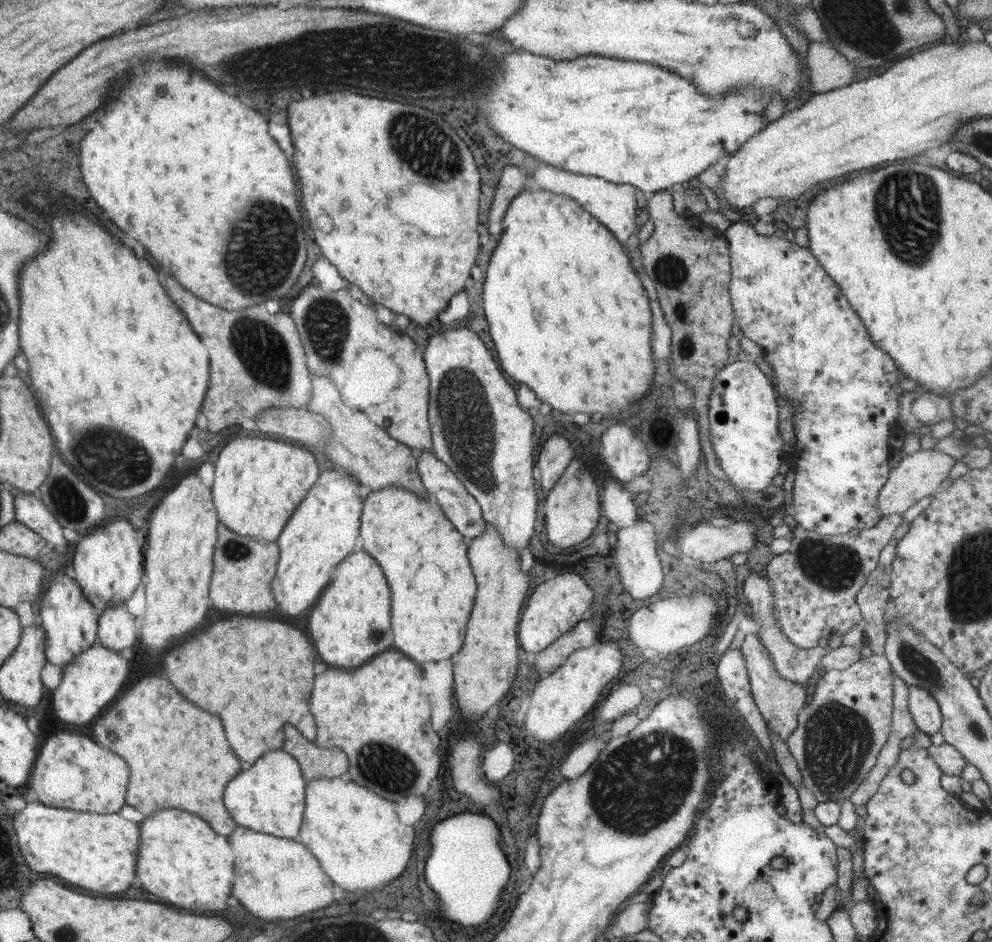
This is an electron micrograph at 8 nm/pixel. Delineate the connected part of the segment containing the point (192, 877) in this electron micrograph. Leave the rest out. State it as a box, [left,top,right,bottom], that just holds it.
[139,810,236,914]

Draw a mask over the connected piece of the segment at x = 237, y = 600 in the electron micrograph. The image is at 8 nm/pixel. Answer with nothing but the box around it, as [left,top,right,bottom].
[210,524,279,616]

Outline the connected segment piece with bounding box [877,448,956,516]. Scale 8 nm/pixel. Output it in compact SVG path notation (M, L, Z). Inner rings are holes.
M920 449L903 458L896 468L891 469L888 480L883 484L877 496L877 507L881 516L903 514L921 498L933 496L940 490L940 484L949 477L956 463L949 454L938 449Z

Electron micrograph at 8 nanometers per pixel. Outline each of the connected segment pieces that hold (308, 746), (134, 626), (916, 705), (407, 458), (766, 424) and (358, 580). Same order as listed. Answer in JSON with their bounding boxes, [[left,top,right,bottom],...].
[[282,724,350,784],[99,605,138,653],[908,687,942,736],[307,376,430,498],[706,358,786,492],[308,548,392,670]]

